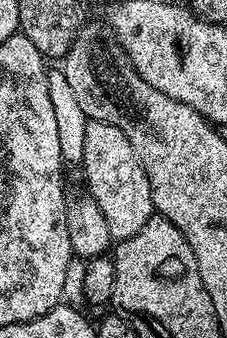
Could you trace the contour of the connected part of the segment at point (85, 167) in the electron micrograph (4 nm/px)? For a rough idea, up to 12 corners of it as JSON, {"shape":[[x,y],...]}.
{"shape":[[89,120],[82,145],[87,195],[113,241],[154,214],[130,138]]}

